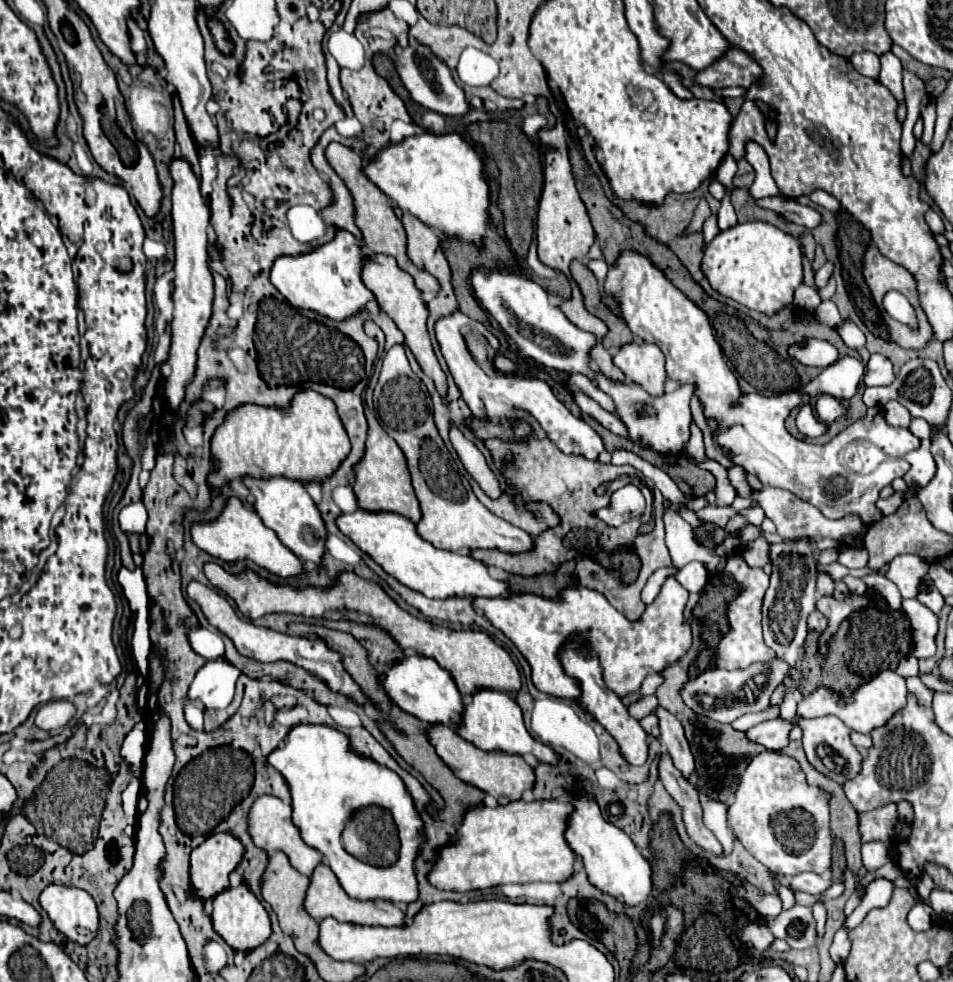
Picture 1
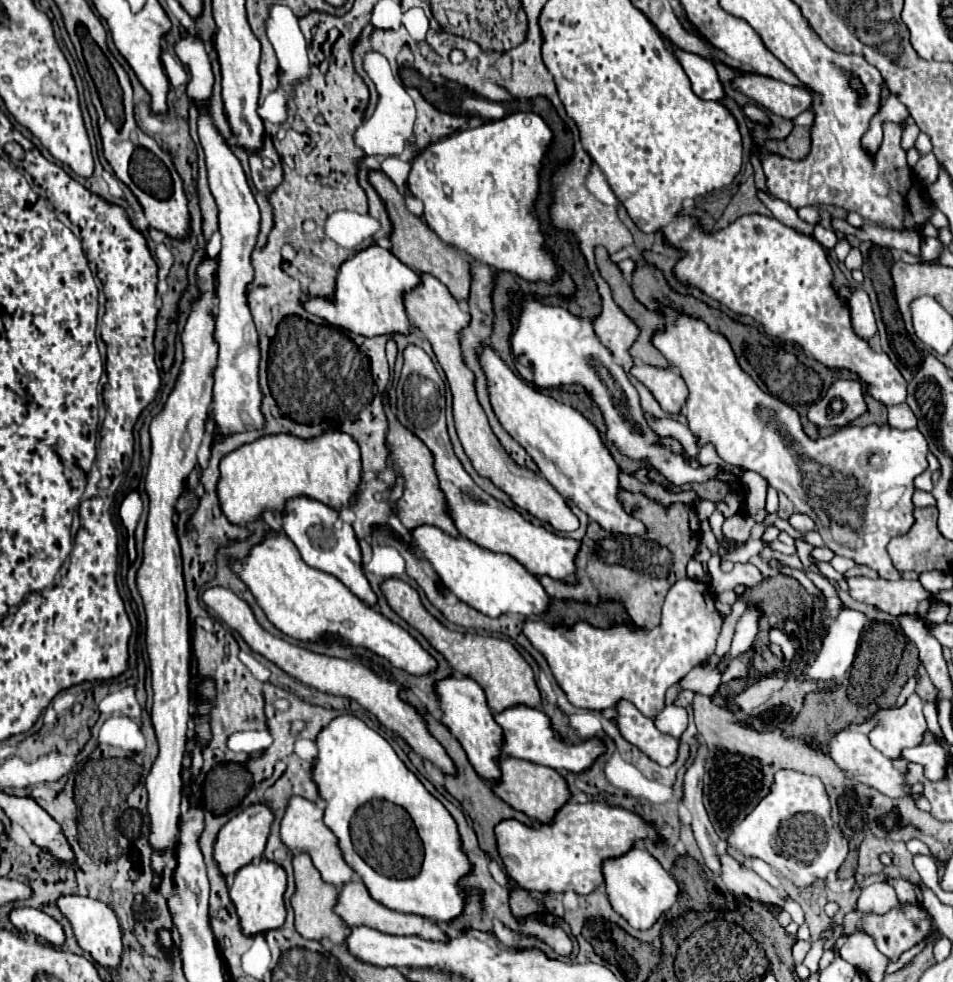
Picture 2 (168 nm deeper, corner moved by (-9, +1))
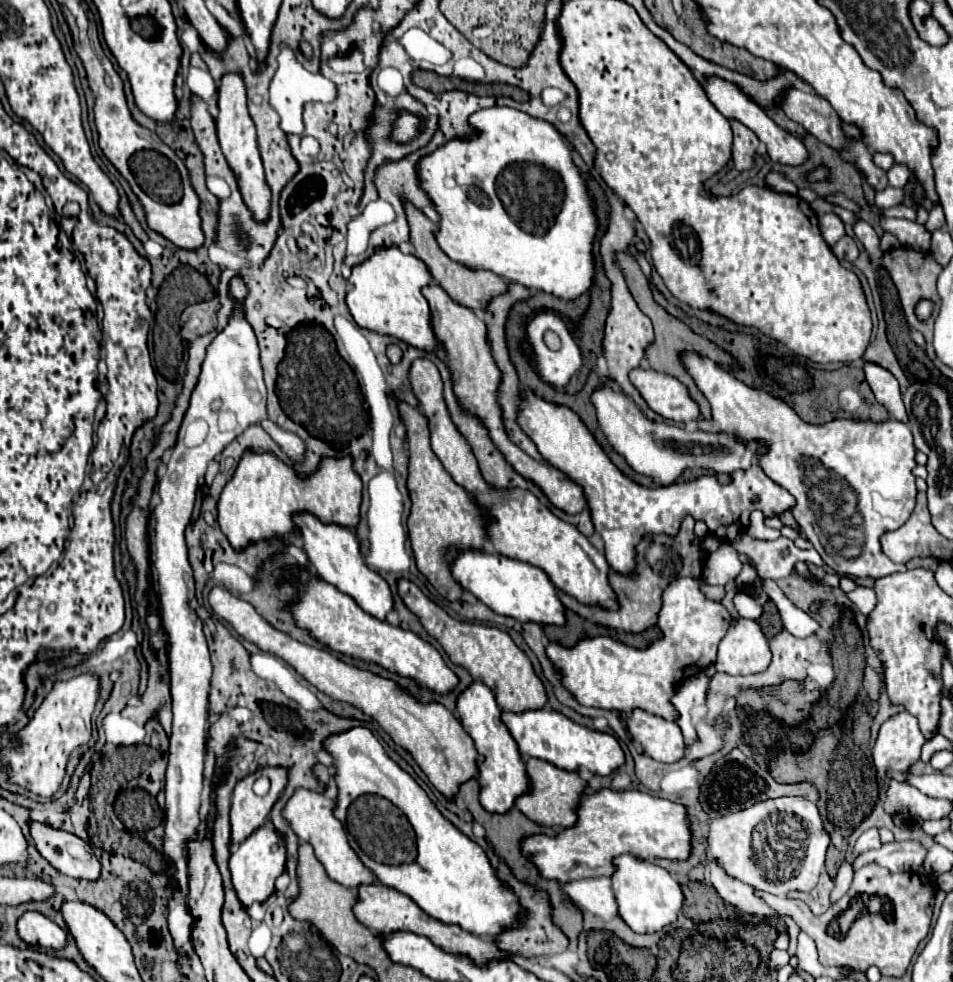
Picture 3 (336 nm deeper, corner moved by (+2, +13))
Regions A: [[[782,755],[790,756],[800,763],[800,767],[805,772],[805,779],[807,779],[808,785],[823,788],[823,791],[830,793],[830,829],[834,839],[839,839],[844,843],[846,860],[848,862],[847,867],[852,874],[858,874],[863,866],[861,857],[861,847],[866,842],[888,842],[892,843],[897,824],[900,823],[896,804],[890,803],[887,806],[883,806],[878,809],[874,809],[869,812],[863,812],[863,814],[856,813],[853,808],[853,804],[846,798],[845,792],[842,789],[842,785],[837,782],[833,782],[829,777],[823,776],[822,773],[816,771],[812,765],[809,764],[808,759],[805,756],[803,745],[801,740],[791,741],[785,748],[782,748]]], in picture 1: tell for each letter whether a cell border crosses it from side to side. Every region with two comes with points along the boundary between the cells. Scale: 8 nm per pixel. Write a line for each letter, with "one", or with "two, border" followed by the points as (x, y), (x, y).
A: two, border (859, 815), (858, 832), (862, 843)

